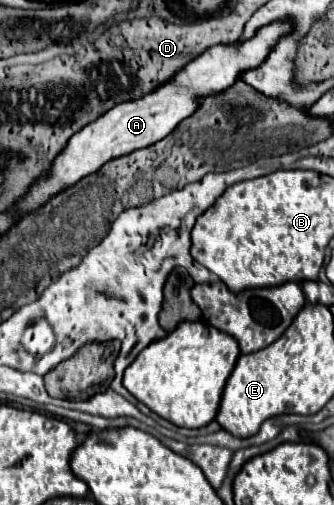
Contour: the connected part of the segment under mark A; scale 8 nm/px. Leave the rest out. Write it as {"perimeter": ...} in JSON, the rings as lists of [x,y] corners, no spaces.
{"perimeter":[[[272,22],[264,26],[252,40],[248,42],[236,42],[234,46],[214,46],[194,58],[190,64],[186,64],[178,76],[172,78],[172,82],[160,86],[152,94],[146,94],[144,98],[122,102],[120,106],[114,106],[114,110],[108,110],[102,114],[102,118],[90,122],[80,132],[76,132],[68,146],[56,156],[52,162],[52,170],[48,178],[42,178],[30,188],[30,194],[18,204],[20,210],[34,210],[34,206],[40,206],[50,196],[58,194],[66,186],[72,186],[86,174],[92,174],[98,170],[98,166],[106,164],[112,158],[130,154],[138,148],[146,148],[158,140],[162,140],[166,134],[170,134],[178,122],[188,118],[196,106],[198,98],[204,94],[216,94],[218,90],[226,90],[226,86],[232,86],[236,78],[242,74],[242,70],[254,68],[262,64],[262,58],[268,56],[270,48],[278,42],[278,38],[286,32],[290,32],[290,22]]]}

